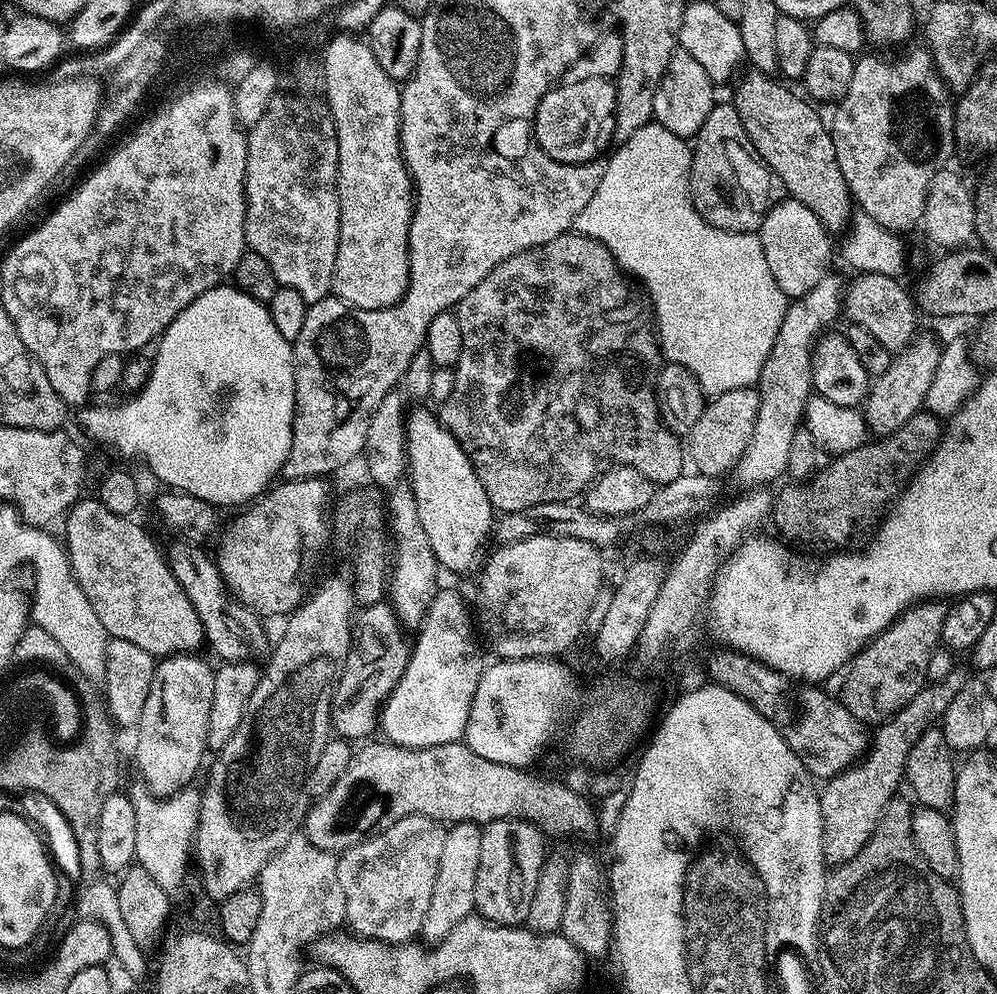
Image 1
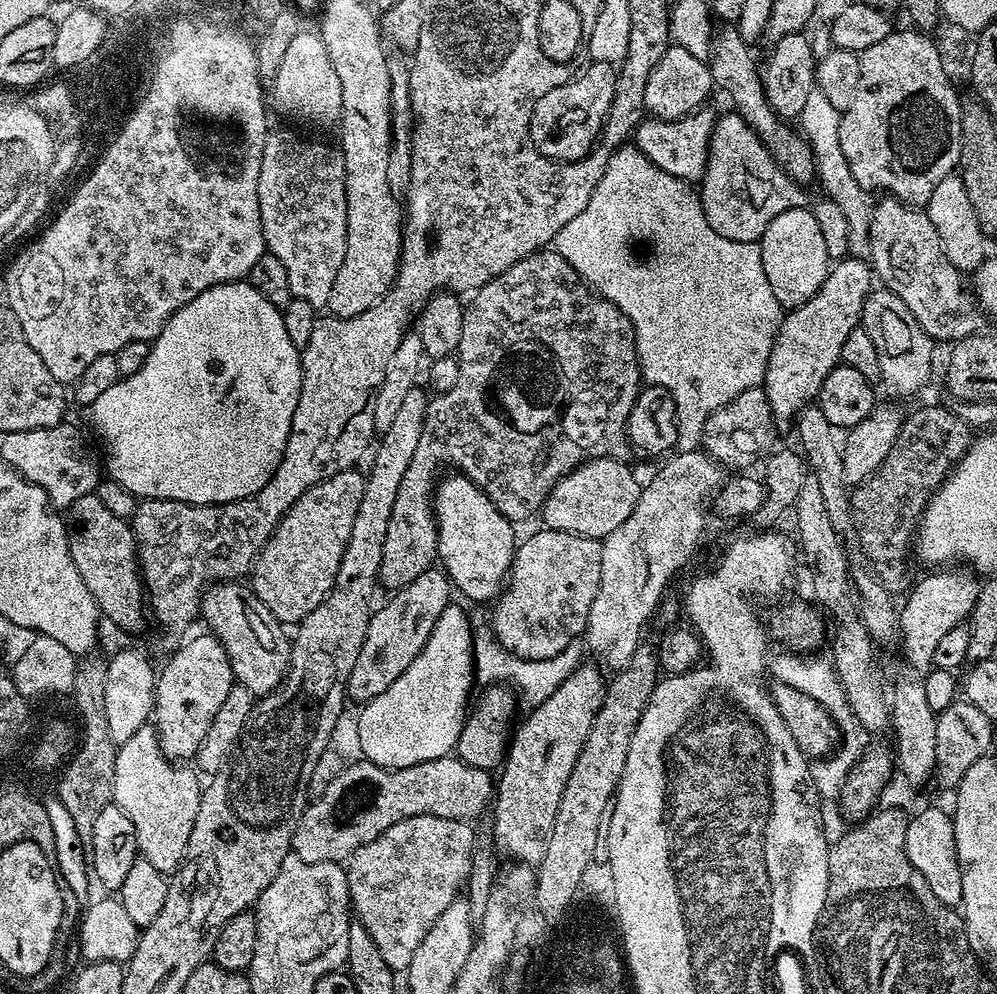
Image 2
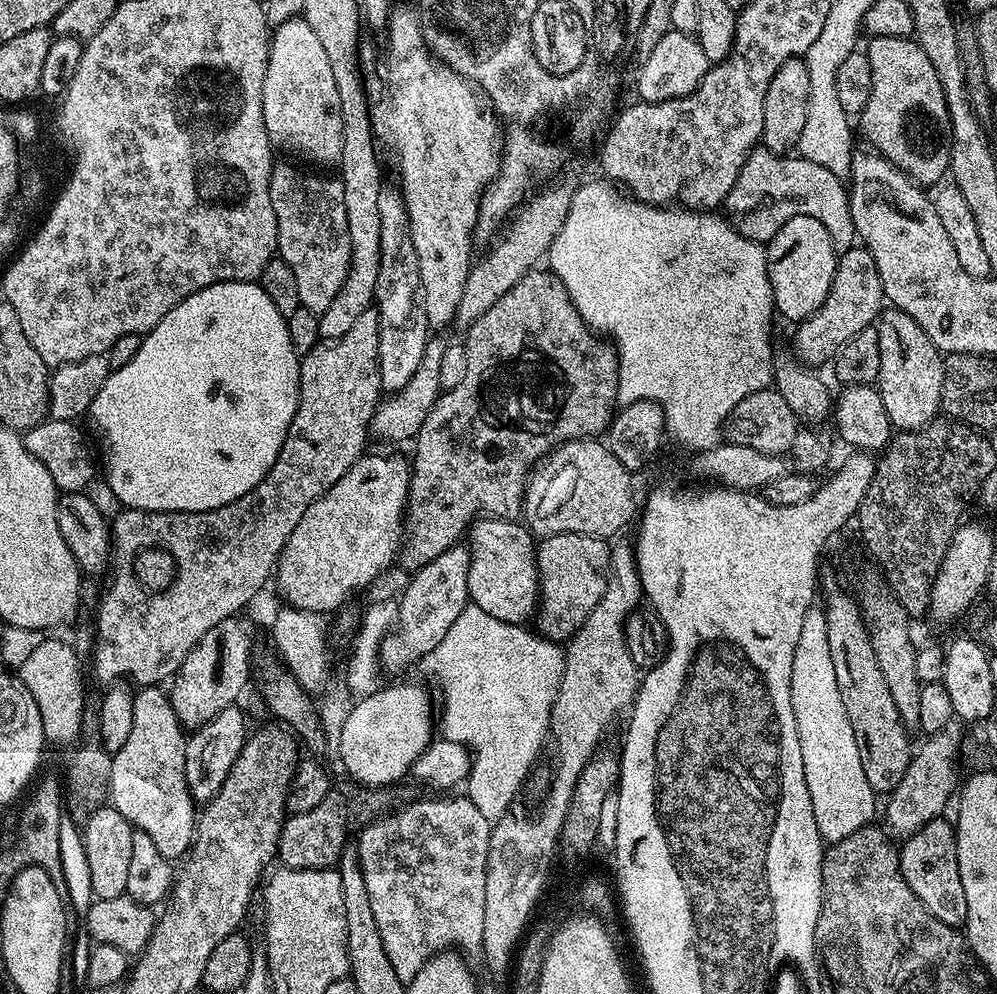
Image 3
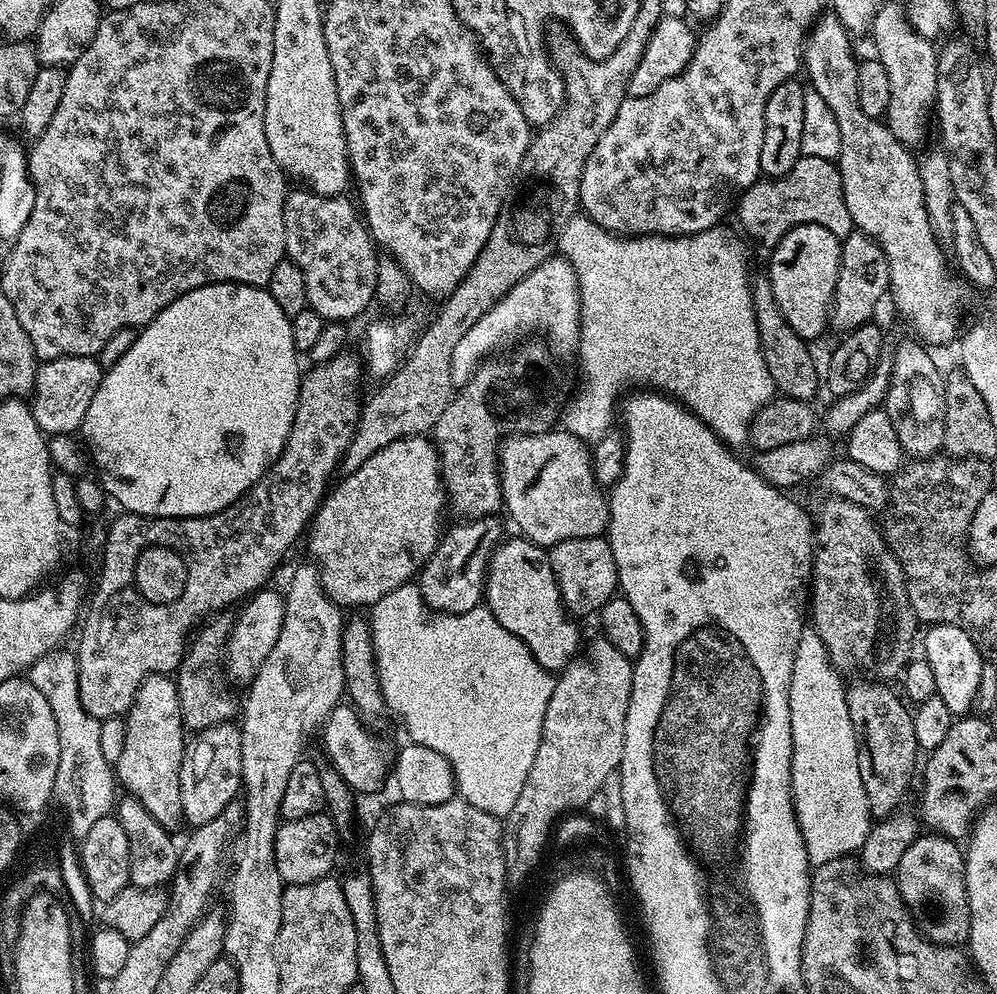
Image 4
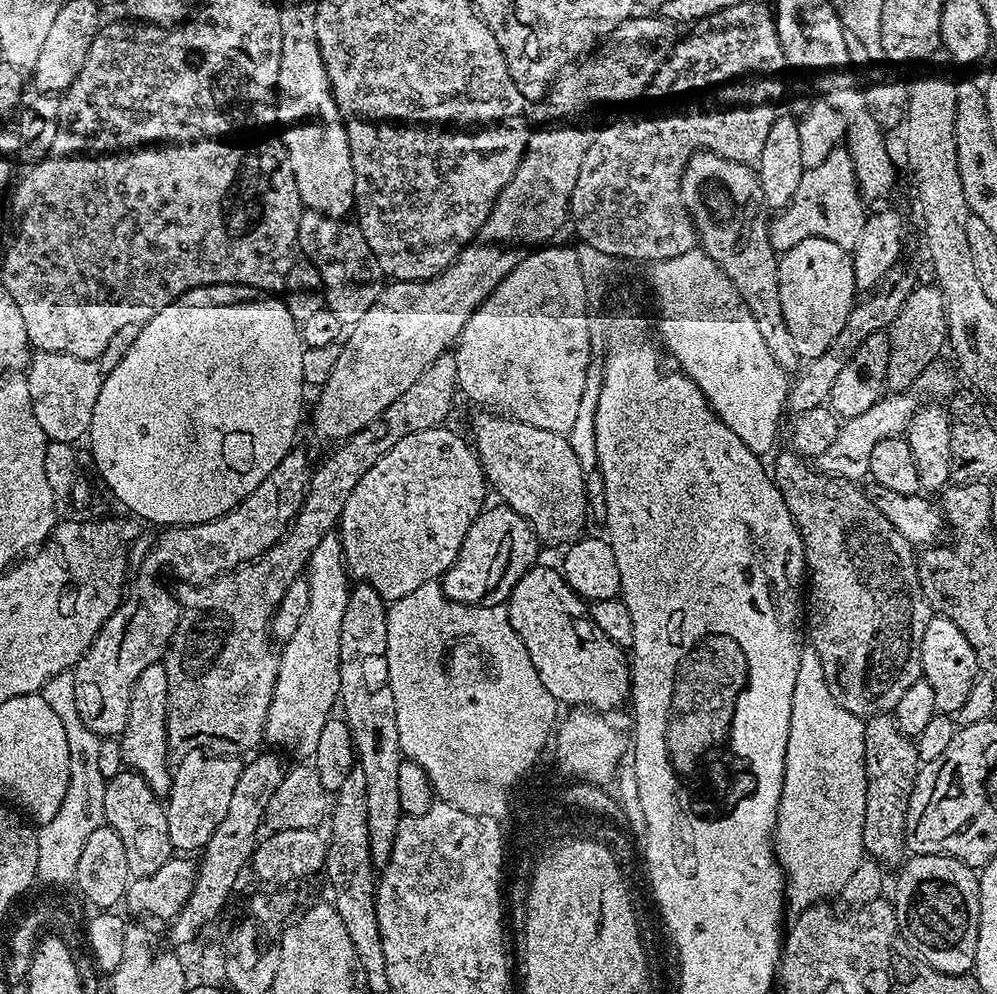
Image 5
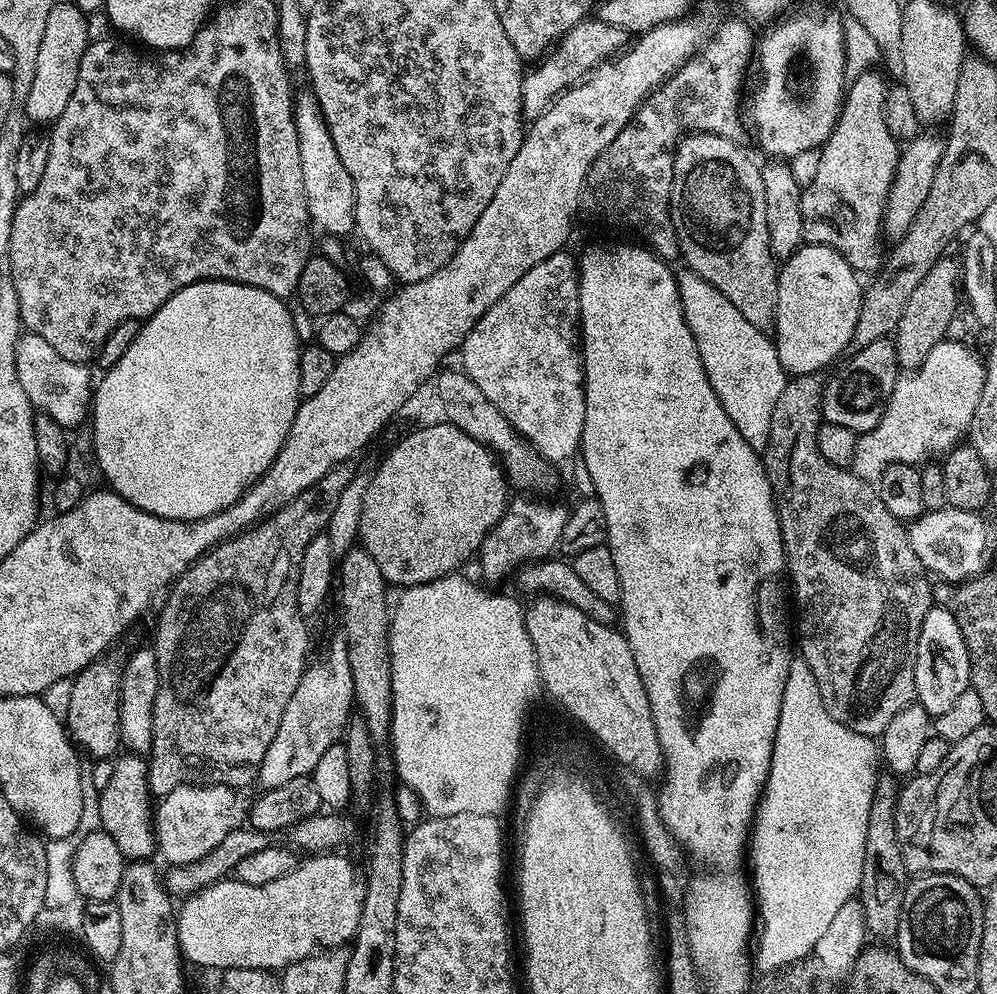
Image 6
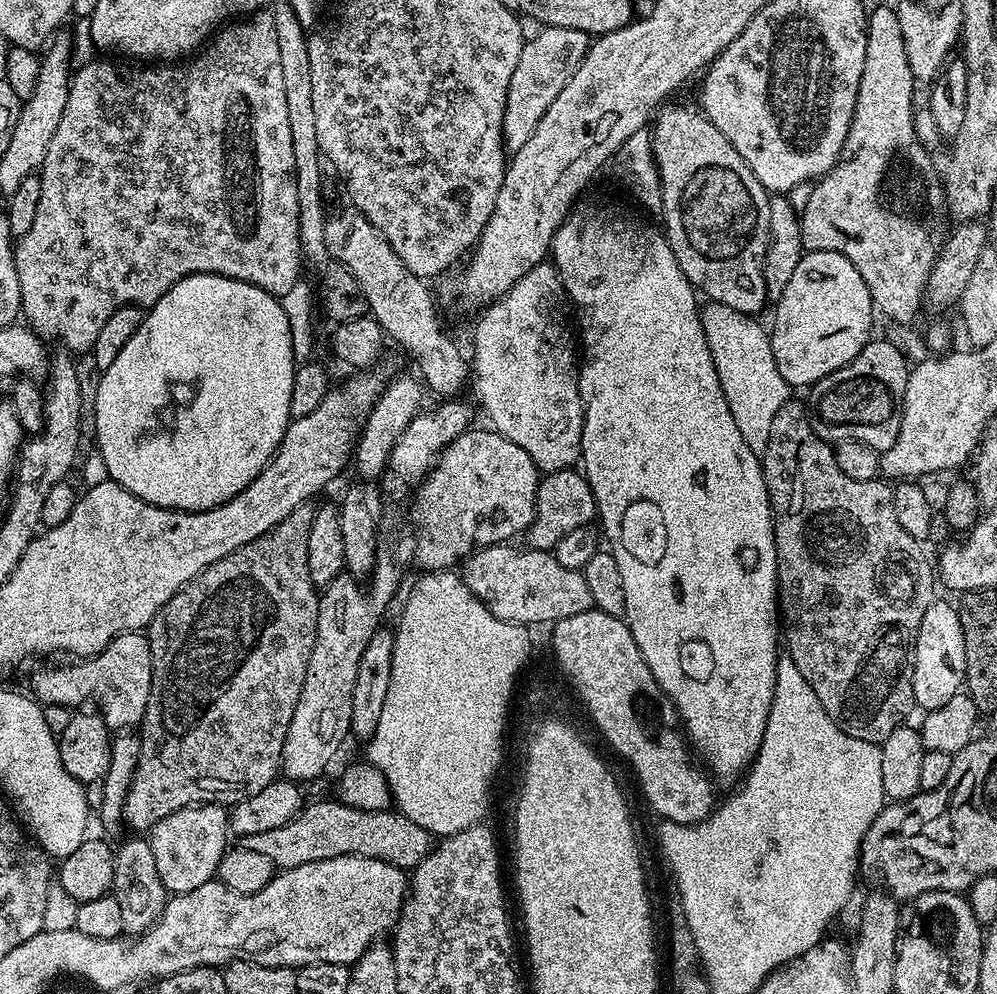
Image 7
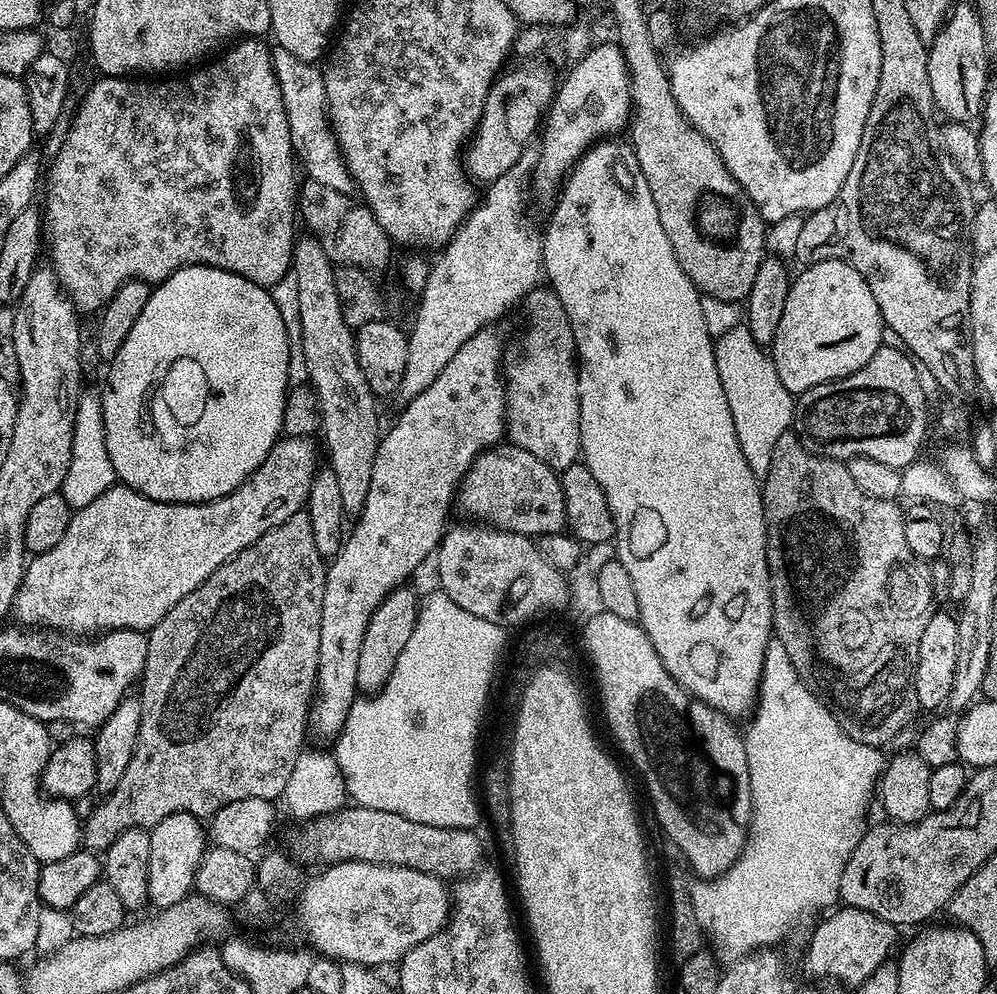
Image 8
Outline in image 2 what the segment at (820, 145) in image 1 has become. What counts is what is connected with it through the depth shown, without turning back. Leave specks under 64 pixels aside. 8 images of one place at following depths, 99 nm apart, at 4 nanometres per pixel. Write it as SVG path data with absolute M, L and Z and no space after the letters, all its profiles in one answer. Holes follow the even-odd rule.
M724 26L712 37L712 50L710 53L710 67L712 69L712 83L717 89L725 88L732 99L731 107L749 124L758 134L758 138L770 150L770 154L778 162L778 166L786 175L798 184L811 185L812 180L817 179L815 156L811 146L807 143L795 127L790 126L789 121L777 114L766 96L761 69L758 60L752 57L753 49L738 34L734 26Z

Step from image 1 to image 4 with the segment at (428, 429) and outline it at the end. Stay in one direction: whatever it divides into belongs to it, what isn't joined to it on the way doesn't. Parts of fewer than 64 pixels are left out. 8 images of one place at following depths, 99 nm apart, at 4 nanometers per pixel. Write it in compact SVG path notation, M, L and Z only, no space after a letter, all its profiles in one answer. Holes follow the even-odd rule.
M519 534L513 536L513 540L505 539L498 544L493 553L493 560L489 564L488 579L484 583L483 603L494 614L494 618L498 618L498 622L502 622L502 626L506 626L506 630L510 630L510 634L517 636L527 646L533 658L547 672L556 674L577 659L578 653L581 651L580 628L576 625L579 623L573 619L564 606L564 599L552 569L549 553L540 545L524 539Z

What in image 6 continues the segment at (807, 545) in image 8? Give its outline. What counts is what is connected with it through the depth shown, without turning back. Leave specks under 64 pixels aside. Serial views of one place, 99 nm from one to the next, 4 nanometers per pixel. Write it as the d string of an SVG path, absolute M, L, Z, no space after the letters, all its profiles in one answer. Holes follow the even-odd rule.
M818 372L805 376L794 376L782 390L778 402L774 402L774 414L770 414L770 434L766 442L766 450L762 453L764 469L772 487L772 499L776 502L776 513L780 523L780 533L784 543L784 559L786 572L790 577L790 592L796 595L796 624L794 620L794 640L798 645L799 659L810 666L814 674L814 682L818 682L818 690L822 694L822 702L830 714L842 726L854 730L863 736L883 737L886 726L890 726L890 718L898 714L907 704L916 700L916 683L914 682L914 662L916 647L922 630L922 622L929 608L934 604L934 584L927 568L918 562L918 554L914 554L914 546L910 546L907 527L890 510L886 510L886 502L882 502L875 483L863 480L854 475L848 468L834 466L827 460L818 446L818 430L822 423L822 398L824 397L825 377Z

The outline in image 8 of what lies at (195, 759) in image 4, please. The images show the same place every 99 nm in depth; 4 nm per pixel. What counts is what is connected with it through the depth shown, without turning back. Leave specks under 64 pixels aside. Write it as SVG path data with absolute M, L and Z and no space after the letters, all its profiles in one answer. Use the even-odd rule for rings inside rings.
M179 812L162 818L162 822L158 822L150 829L148 837L150 838L150 858L146 866L148 904L154 906L153 909L156 910L169 908L182 902L193 891L196 871L206 851L206 828L201 817L191 816L188 812Z

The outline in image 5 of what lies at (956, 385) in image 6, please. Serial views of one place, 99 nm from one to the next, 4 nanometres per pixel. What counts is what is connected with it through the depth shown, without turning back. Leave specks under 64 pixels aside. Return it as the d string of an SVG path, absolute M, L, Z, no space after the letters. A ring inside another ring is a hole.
M892 394L887 398L881 398L877 404L870 406L870 410L866 410L866 414L858 414L841 423L838 438L834 438L833 444L824 454L814 457L816 471L825 472L828 476L841 476L853 482L863 481L868 476L870 453L874 446L878 446L878 442L889 440L891 436L907 433L908 423L917 411L918 403L916 404L912 394Z

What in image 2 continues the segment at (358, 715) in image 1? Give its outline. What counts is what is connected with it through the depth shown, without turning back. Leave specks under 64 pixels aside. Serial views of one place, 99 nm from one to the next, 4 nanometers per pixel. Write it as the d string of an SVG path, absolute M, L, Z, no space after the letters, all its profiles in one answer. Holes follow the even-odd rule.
M439 567L428 568L410 586L399 589L384 605L377 607L370 618L370 626L366 630L366 642L362 642L362 654L358 654L358 662L354 662L354 670L348 679L347 699L367 702L376 695L382 694L391 683L398 678L414 658L426 646L426 638L430 638L430 630L434 630L434 622L446 610L453 599L454 589L449 581L448 573Z

